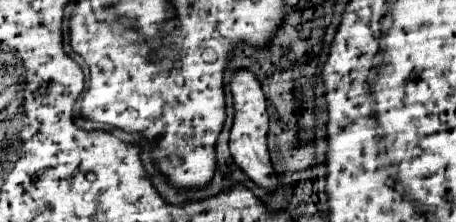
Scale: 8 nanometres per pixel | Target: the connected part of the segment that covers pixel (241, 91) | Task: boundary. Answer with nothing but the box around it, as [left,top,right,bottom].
[230,68,276,190]

